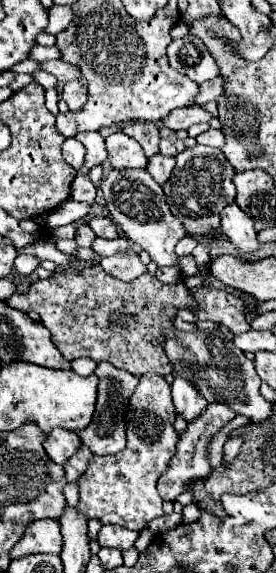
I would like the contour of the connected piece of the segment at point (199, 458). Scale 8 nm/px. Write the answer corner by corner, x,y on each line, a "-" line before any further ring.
208,404
200,416
196,416
194,420
188,422
186,430
180,434
180,440
176,444
176,454
172,456
166,472
160,476
158,480
158,492
162,496
162,500
176,500
176,496
180,496
182,492
186,492
190,488
192,482
202,480
206,476
210,476
212,466
208,464
208,452
206,446
212,438
212,434
216,434
228,420
232,420
236,414
224,406
224,404

